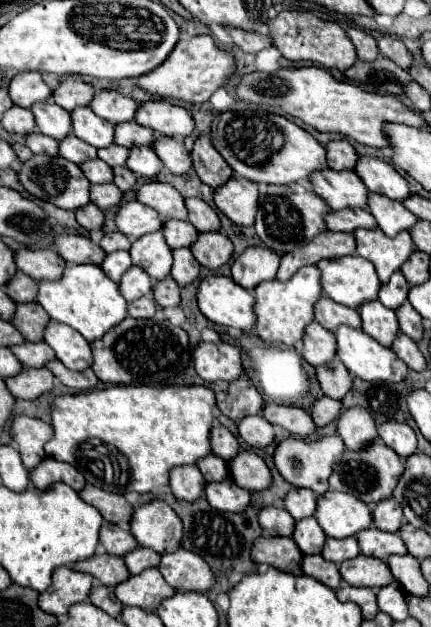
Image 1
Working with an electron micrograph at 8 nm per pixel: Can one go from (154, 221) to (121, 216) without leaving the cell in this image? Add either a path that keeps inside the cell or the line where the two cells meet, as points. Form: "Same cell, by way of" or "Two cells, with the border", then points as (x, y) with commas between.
Same cell, by way of (130, 211)

